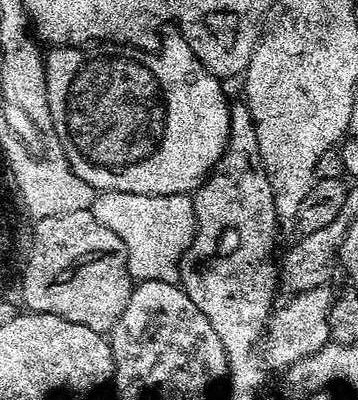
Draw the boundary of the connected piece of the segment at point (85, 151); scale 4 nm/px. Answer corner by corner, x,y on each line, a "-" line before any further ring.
173,34
157,52
143,52
140,48
132,48
127,52
124,49
127,47
124,46
108,46
103,52
100,48
103,47
52,46
47,49
49,52
43,57
50,116
54,118
56,133
62,142
62,150
72,166
72,172
100,192
129,192
147,196
183,196
195,193
196,189
208,179
212,169
222,158
224,149
228,147
230,100
224,97
224,88
220,85
223,83
204,67
204,63
190,50
184,37
179,34

